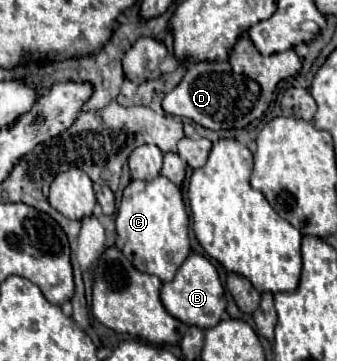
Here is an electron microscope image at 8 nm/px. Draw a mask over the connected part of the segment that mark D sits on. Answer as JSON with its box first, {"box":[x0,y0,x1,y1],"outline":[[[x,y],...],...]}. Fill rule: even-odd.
{"box":[162,36,302,130],"outline":[[[240,36],[228,60],[192,62],[182,82],[170,94],[164,96],[162,108],[166,114],[190,118],[192,122],[208,130],[246,128],[250,122],[258,120],[266,112],[272,100],[272,92],[276,90],[276,84],[296,74],[300,68],[302,60],[294,50],[262,56],[248,36]]]}

